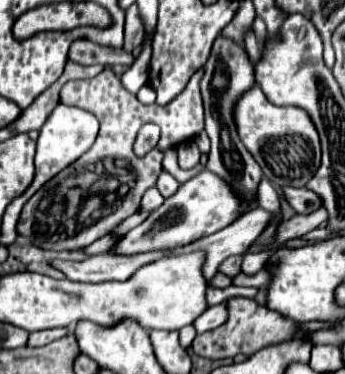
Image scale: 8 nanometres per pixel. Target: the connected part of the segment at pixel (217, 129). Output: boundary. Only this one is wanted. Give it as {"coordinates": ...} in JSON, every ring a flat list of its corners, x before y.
{"coordinates":[[218,36,212,46,212,54,204,66,204,76,200,80,200,92,204,100,204,112,206,112,206,134,212,142,212,150,208,154,206,168,214,174,220,174,246,202,256,194,258,182,262,180,262,170,256,164,252,156,248,156,248,150,244,150,244,144,240,142,236,134,236,126,232,122,232,106,236,104,236,98,250,90,254,86,254,66,244,50,242,44,232,42,226,36]]}

